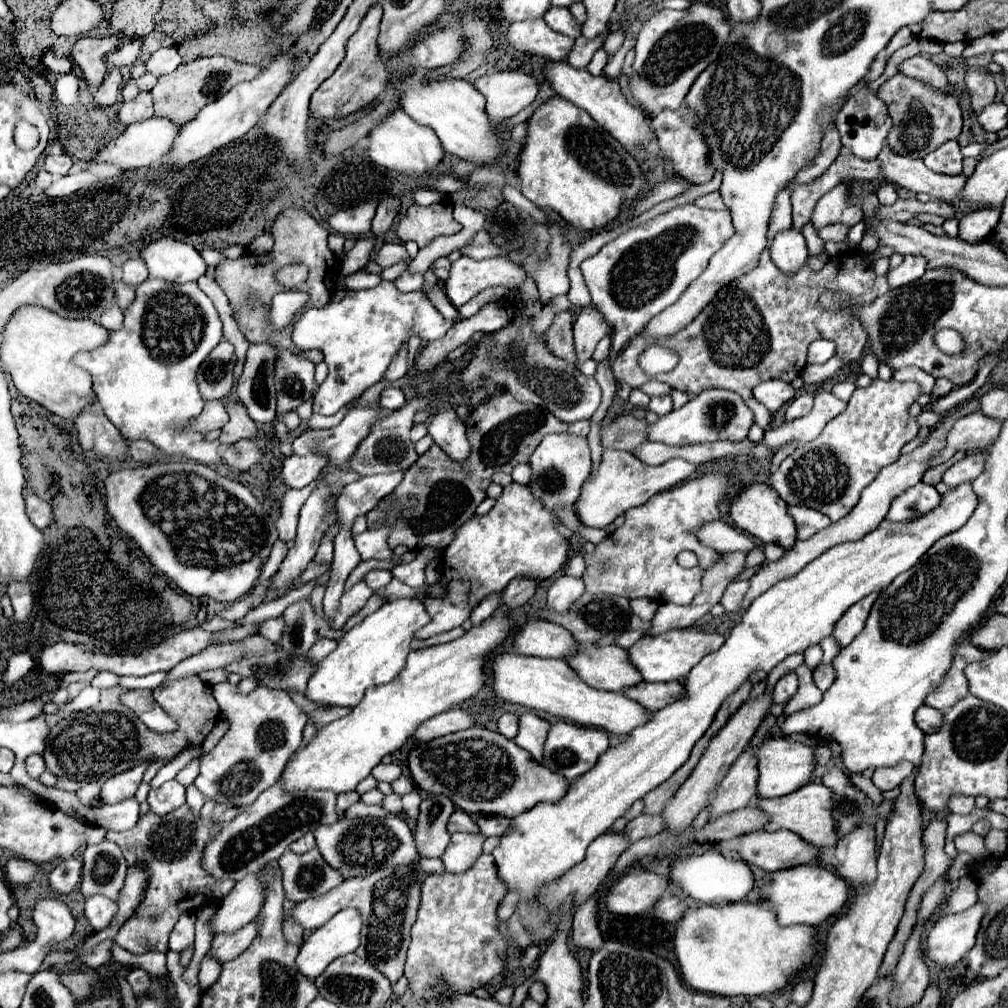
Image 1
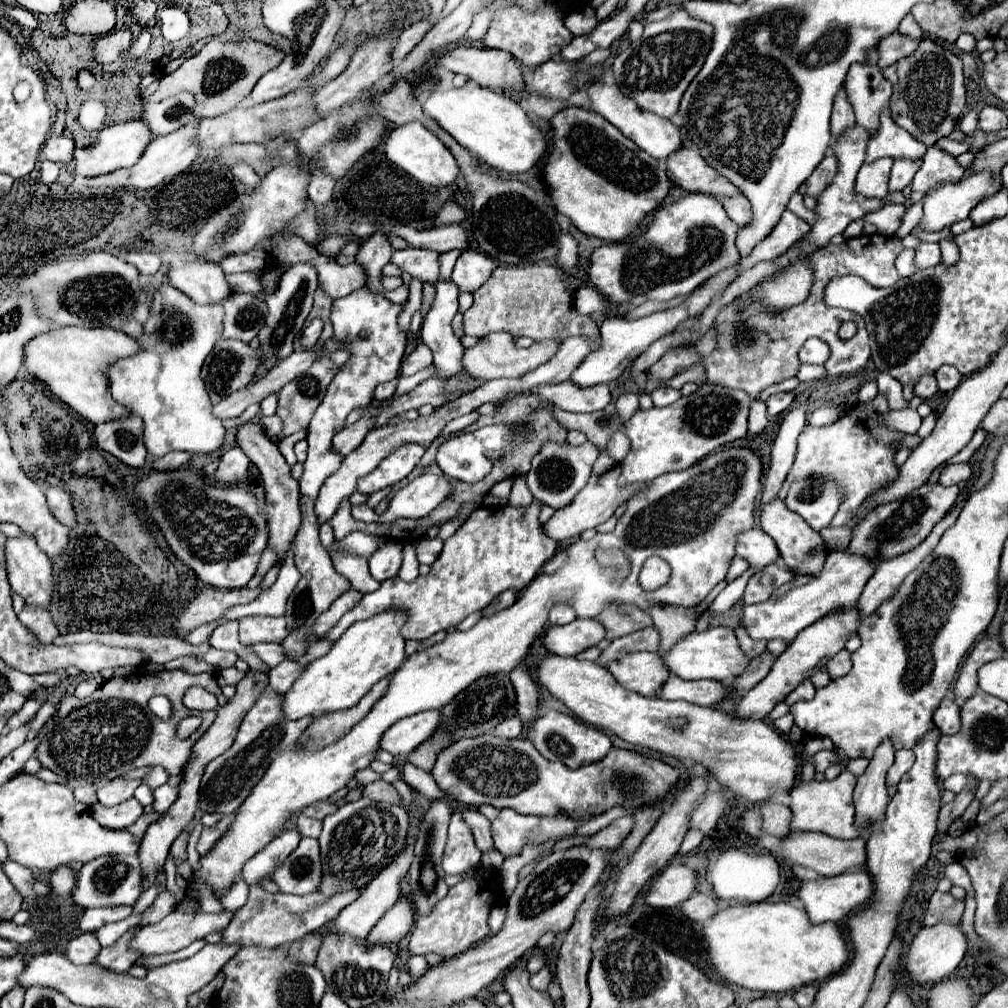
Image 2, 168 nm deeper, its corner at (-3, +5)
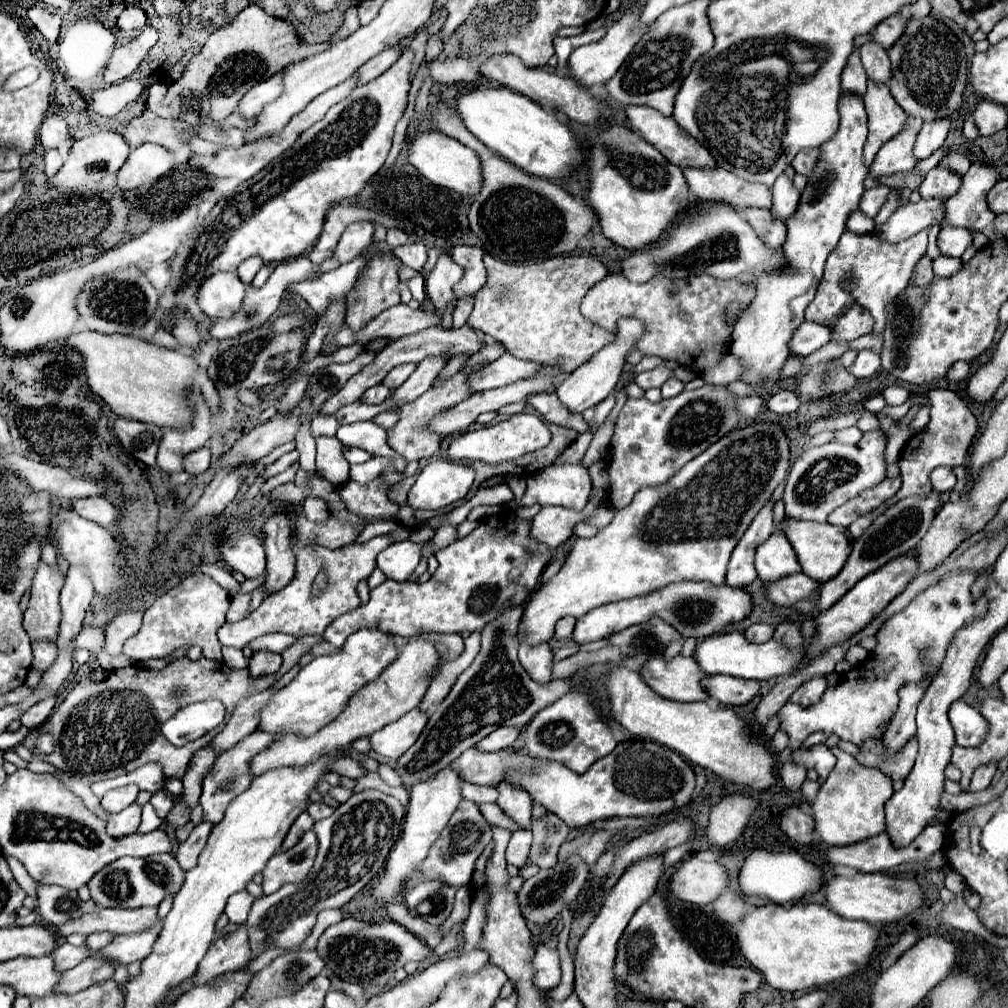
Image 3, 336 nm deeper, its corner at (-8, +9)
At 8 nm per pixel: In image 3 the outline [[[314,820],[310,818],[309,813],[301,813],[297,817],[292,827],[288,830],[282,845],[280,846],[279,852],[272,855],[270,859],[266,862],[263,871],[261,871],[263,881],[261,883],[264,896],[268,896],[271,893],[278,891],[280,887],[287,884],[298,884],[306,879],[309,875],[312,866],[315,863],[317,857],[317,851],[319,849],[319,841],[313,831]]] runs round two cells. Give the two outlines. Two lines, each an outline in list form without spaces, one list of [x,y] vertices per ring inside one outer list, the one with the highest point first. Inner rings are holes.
[[[304,812],[301,813],[299,817],[297,817],[292,827],[288,830],[282,845],[280,846],[280,850],[286,851],[297,845],[300,841],[300,838],[306,834],[309,830],[313,830],[313,825],[315,824],[314,820],[310,818],[309,813]]]
[[[309,830],[294,847],[279,850],[266,862],[261,871],[264,896],[287,884],[298,884],[306,879],[317,857],[319,841],[315,831]]]

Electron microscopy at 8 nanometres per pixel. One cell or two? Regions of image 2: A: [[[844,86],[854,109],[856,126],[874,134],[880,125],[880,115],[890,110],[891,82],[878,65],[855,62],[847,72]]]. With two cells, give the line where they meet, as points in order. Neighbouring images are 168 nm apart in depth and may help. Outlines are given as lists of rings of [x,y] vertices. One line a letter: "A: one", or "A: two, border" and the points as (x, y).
A: one

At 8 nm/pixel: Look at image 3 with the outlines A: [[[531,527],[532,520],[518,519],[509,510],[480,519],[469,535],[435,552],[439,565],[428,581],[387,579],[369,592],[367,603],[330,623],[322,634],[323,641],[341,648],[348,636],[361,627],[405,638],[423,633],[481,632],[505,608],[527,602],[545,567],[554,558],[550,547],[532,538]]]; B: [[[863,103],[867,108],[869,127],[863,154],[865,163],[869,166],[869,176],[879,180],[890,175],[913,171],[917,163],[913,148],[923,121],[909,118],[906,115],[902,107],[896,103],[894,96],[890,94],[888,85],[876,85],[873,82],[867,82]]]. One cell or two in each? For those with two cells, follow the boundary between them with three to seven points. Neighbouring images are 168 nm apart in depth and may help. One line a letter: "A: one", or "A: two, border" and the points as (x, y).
A: one
B: two, border (909, 118), (904, 129), (886, 142), (877, 151), (868, 165)

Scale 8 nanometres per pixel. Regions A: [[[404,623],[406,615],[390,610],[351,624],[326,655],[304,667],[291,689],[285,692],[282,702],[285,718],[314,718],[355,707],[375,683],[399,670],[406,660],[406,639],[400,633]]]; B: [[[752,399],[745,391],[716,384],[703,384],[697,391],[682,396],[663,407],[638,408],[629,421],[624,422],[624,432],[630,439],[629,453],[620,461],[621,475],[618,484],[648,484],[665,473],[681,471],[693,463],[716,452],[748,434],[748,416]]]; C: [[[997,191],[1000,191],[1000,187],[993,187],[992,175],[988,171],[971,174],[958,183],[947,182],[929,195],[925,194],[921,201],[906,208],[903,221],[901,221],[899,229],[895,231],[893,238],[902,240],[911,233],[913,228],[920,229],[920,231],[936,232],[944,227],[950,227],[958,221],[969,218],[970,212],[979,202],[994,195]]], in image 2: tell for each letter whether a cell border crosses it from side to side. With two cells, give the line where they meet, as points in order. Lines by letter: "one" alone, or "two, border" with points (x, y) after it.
A: one
B: one
C: two, border (924, 197), (922, 199), (922, 215), (914, 225), (914, 228)

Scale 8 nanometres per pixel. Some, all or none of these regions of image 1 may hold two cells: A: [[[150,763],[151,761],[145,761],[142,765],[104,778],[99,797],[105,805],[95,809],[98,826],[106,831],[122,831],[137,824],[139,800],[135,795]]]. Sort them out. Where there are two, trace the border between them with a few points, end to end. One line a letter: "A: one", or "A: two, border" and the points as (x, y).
A: two, border (134, 796), (132, 795), (105, 805)

